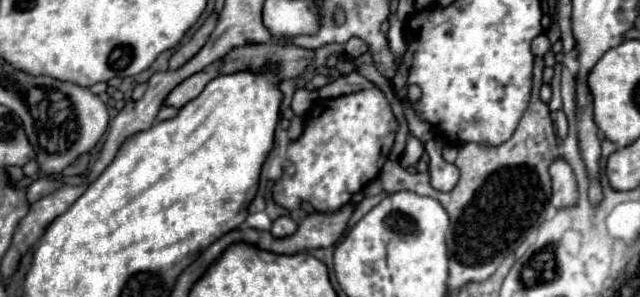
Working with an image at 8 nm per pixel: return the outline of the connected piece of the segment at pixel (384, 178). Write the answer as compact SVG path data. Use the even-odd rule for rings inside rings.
M386 162L386 166L380 172L380 182L386 192L398 192L406 188L406 170L398 166L398 162Z

